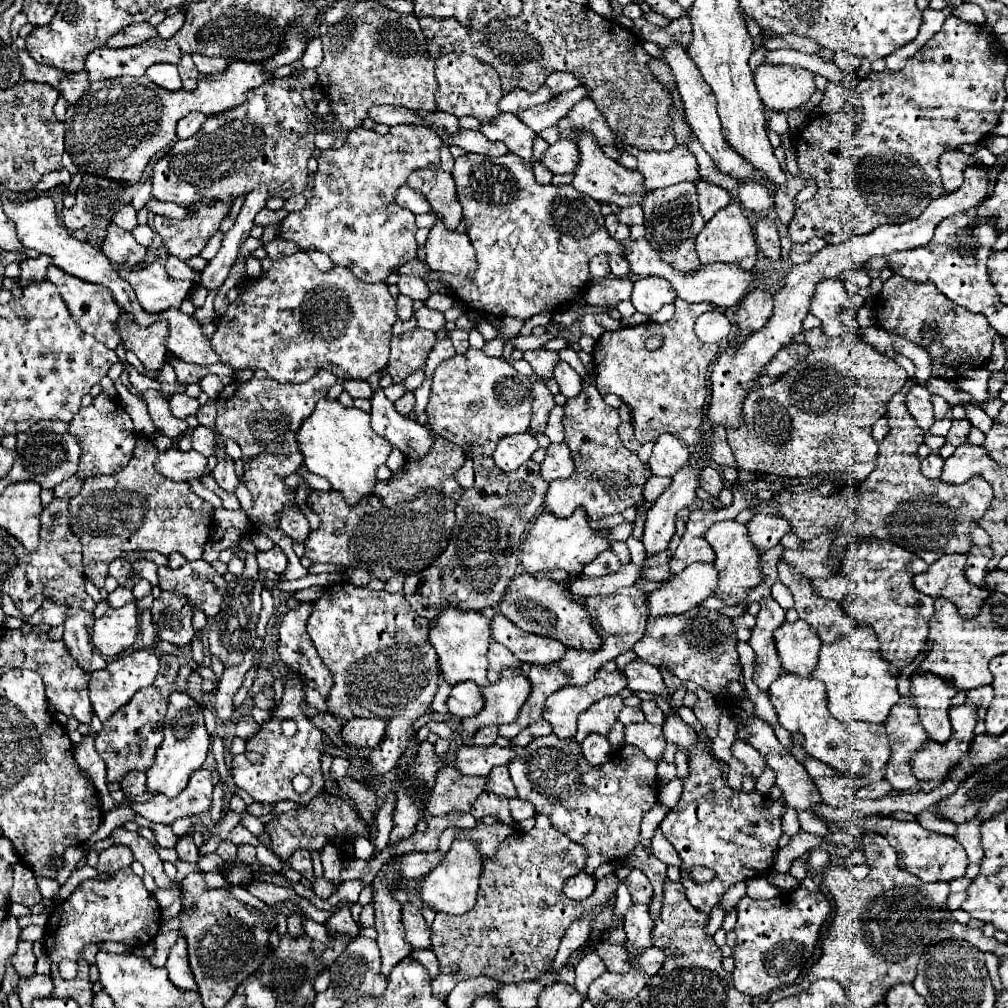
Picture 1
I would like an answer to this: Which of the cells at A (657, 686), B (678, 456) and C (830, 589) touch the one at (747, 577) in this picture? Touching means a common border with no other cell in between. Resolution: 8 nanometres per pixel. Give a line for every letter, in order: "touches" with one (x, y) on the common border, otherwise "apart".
A: apart
B: apart
C: apart

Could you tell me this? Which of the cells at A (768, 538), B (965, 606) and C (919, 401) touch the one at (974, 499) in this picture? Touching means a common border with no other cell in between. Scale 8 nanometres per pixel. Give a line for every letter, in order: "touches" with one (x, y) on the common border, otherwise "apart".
A: touches (784, 519)
B: touches (946, 554)
C: touches (920, 428)

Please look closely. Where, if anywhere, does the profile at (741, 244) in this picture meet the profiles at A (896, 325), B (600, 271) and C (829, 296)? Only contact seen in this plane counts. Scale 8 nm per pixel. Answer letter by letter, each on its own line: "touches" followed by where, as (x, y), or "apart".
A: apart
B: apart
C: apart

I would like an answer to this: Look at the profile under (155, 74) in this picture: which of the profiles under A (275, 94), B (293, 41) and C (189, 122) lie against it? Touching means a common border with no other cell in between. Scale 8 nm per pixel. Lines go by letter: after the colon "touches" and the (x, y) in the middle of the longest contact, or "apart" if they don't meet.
A: apart
B: touches (160, 85)
C: apart

